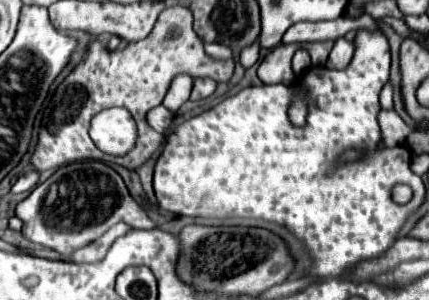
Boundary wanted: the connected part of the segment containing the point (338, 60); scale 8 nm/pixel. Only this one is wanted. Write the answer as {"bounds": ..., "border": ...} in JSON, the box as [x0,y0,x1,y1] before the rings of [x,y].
{"bounds":[327,39,355,69],"border":[[[337,39],[335,47],[333,47],[331,55],[329,55],[327,67],[329,69],[343,69],[345,65],[351,63],[353,53],[355,53],[355,43],[353,41],[349,41],[349,39]]]}

